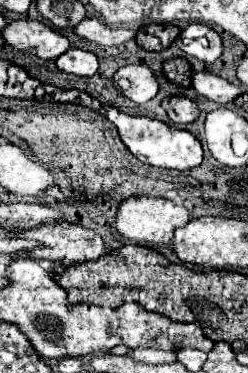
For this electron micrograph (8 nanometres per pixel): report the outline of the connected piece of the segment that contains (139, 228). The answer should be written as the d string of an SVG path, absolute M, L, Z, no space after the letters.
M134 196L120 202L116 212L116 230L124 238L130 238L136 244L160 244L172 242L174 230L184 226L190 220L190 212L184 206L174 204L172 200L160 196Z

